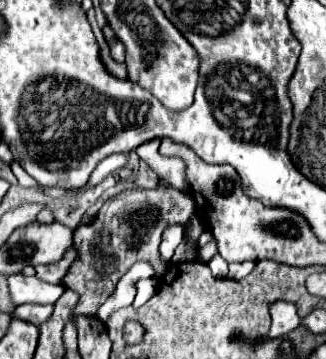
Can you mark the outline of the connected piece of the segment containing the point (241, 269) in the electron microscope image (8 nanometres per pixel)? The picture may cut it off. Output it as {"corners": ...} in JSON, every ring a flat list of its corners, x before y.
{"corners":[[239,262,239,264,229,264,229,278,241,280,247,274,251,274,255,268,255,262]]}

